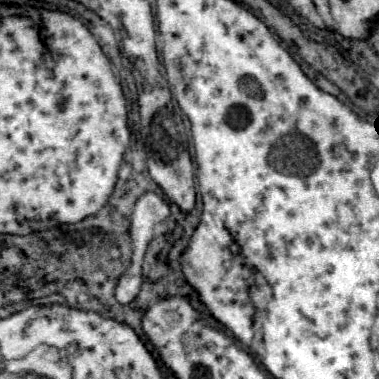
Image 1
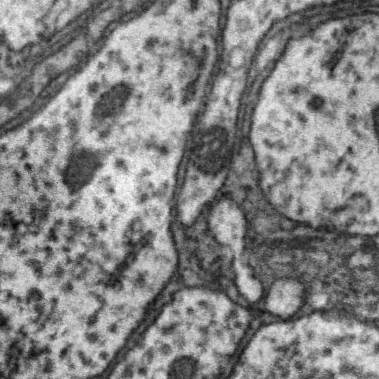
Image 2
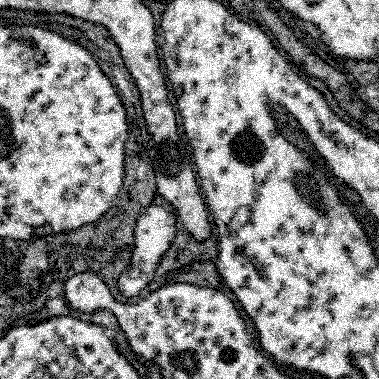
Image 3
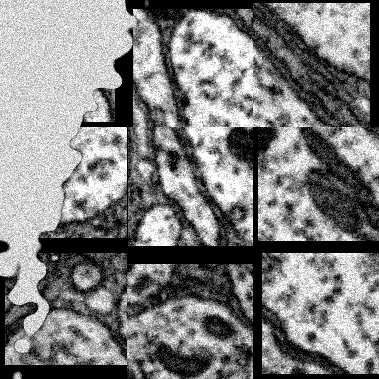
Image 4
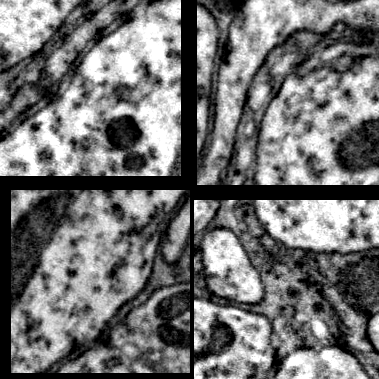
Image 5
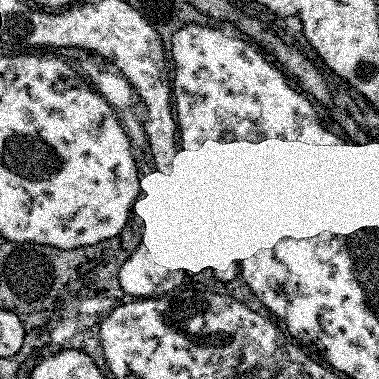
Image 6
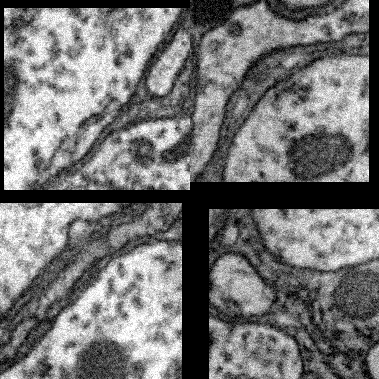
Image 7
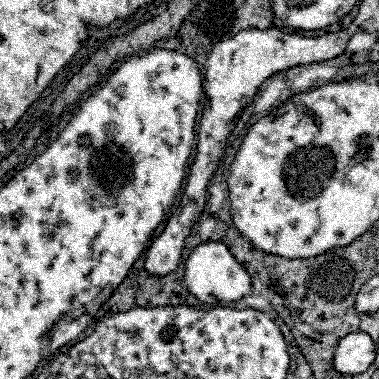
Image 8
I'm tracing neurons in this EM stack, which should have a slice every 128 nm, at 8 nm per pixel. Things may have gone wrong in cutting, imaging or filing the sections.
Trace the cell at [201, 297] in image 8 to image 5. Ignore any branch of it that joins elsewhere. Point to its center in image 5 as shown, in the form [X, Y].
[228, 273]

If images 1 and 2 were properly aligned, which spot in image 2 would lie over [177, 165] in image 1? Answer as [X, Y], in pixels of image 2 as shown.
[201, 165]

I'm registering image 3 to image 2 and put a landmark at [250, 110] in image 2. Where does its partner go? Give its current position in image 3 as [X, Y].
[128, 110]

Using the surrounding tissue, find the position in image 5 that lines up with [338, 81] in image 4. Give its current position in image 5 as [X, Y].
[22, 64]

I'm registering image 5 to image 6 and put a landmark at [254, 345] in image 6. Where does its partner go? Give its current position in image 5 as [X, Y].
[135, 338]

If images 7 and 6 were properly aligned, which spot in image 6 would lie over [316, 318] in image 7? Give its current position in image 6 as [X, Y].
[81, 299]

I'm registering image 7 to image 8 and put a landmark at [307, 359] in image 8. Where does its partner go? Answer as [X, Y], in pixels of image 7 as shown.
[326, 378]

